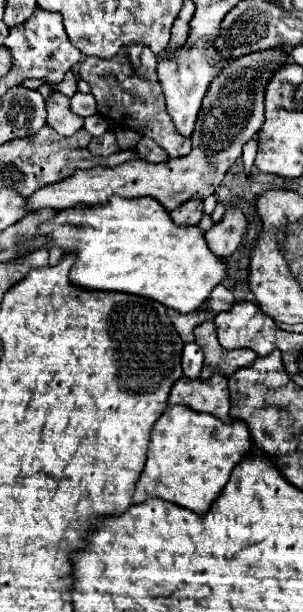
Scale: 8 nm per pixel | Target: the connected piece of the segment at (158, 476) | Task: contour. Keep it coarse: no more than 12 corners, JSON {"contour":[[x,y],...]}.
{"contour":[[168,406],[132,502],[204,514],[250,448],[242,420]]}

